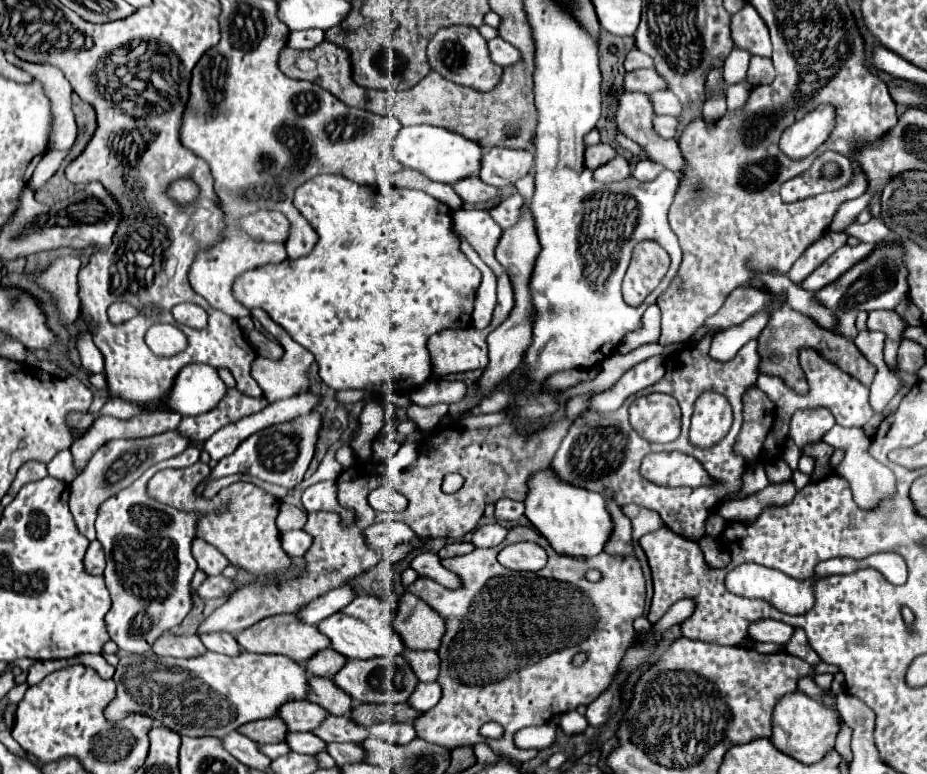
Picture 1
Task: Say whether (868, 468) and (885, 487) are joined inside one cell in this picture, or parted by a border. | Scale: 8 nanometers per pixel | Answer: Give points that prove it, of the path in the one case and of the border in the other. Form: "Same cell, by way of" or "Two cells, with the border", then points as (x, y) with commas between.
Same cell, by way of (878, 474)

